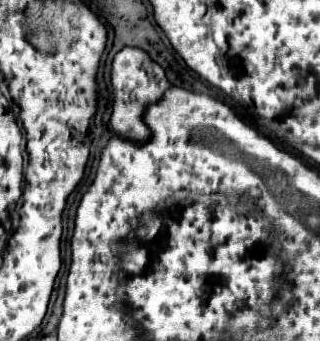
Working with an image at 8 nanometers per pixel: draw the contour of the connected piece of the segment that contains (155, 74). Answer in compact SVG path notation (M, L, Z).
M123 48L113 60L111 84L115 88L111 114L113 130L117 130L117 134L125 134L125 138L137 138L137 142L145 142L145 138L149 138L149 126L141 122L141 114L145 114L145 106L149 106L149 102L159 102L165 90L171 88L165 70L157 62L153 62L147 52L139 48Z

